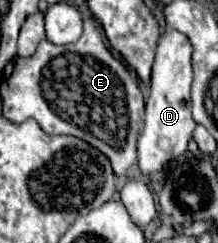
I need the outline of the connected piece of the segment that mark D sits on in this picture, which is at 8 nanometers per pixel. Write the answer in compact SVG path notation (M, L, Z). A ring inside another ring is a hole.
M167 29L157 43L157 55L153 63L151 93L145 105L145 129L137 141L139 149L139 167L145 175L153 179L159 177L163 165L173 159L179 159L187 151L189 137L193 135L195 121L191 117L191 85L193 69L191 56L193 47L181 31Z

